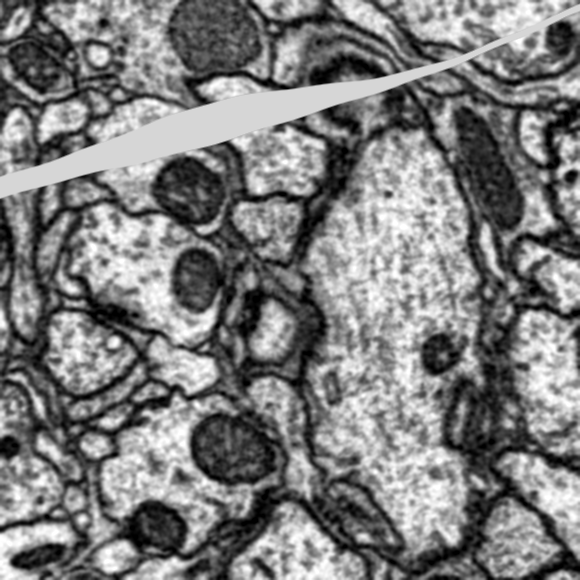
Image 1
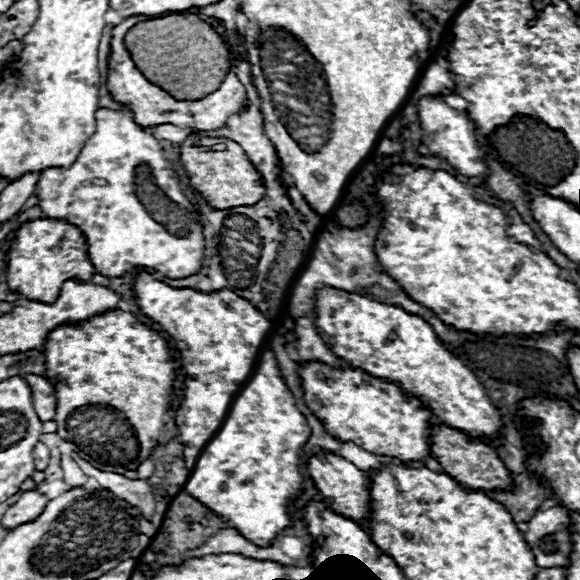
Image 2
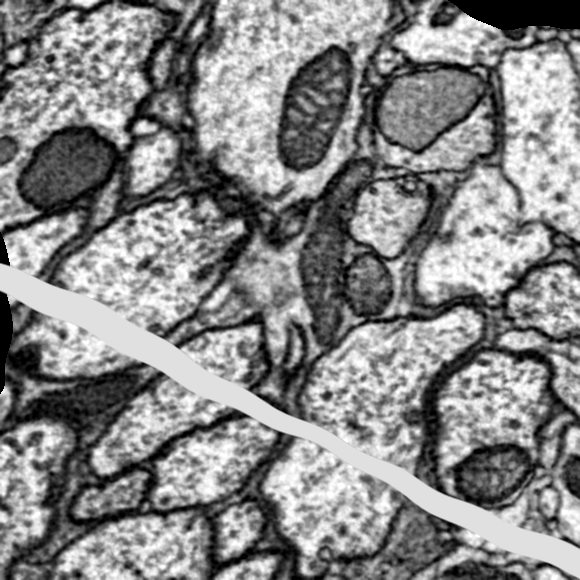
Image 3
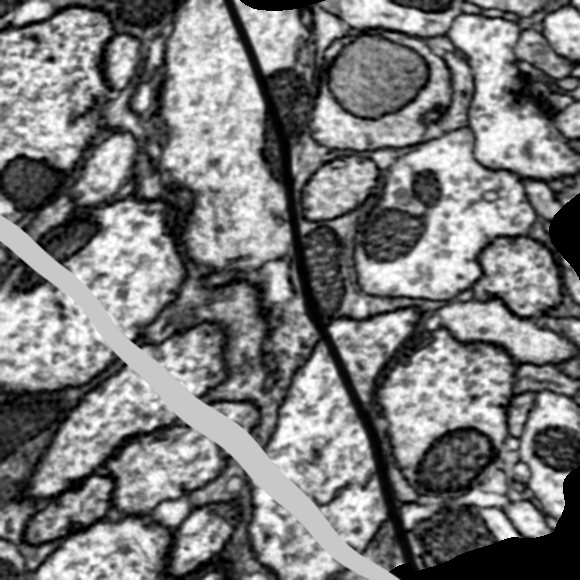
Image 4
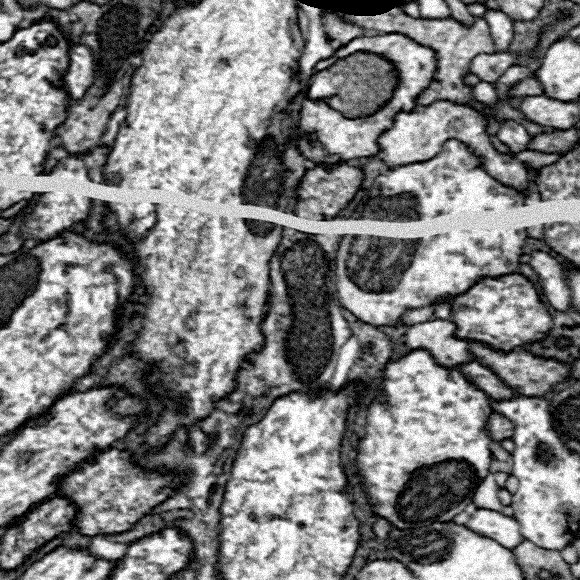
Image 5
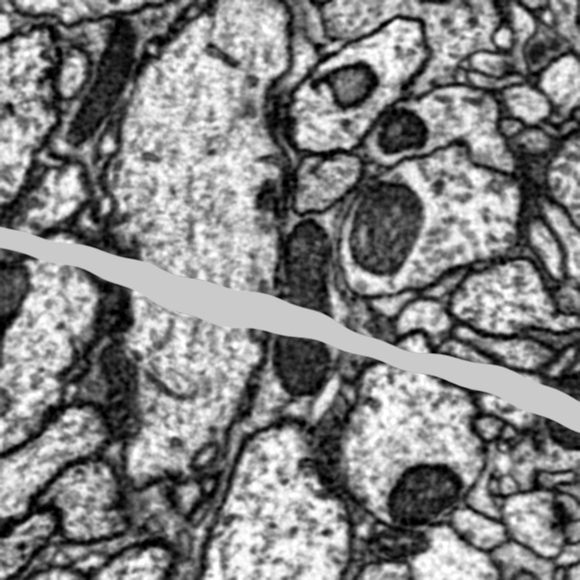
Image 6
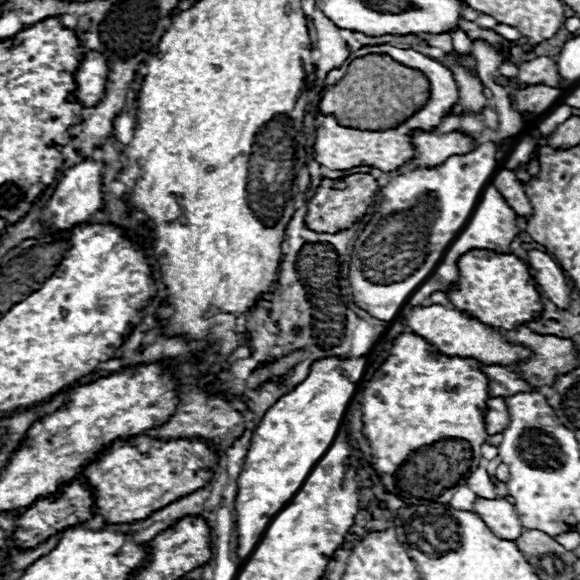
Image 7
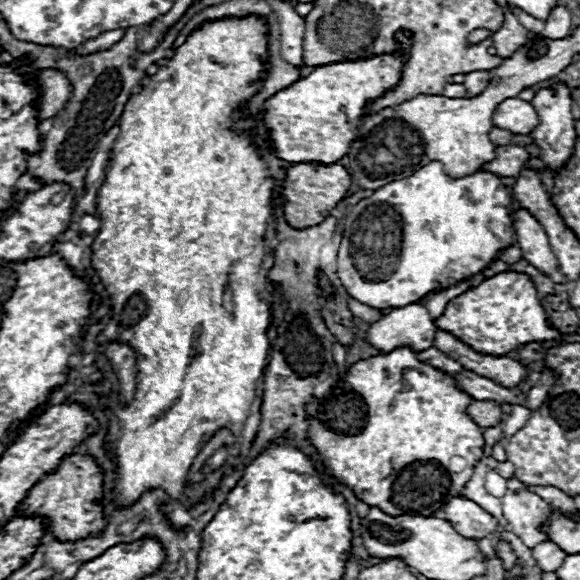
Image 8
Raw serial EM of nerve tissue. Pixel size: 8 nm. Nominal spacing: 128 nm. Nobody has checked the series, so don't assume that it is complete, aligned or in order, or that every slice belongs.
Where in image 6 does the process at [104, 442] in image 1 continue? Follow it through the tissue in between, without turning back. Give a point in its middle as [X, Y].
[488, 427]

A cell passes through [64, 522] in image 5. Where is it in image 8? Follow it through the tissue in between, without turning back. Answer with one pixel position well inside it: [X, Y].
[9, 551]

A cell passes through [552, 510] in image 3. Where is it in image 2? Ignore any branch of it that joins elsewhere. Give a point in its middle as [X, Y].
[40, 453]

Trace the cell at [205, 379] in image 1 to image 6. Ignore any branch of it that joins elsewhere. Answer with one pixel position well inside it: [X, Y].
[420, 315]

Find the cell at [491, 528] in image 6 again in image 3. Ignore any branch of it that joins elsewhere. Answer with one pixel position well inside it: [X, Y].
[551, 579]

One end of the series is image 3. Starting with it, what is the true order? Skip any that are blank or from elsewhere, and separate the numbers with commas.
3, 2, 4, 7, 5, 6, 8, 1

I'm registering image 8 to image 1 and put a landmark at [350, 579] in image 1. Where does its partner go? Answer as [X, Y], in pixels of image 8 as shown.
[219, 544]

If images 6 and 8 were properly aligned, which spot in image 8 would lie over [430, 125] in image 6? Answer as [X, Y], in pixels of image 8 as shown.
[425, 139]

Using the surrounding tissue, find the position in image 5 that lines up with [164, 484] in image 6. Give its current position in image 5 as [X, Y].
[169, 477]

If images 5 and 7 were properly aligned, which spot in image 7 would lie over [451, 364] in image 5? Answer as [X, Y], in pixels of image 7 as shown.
[442, 348]

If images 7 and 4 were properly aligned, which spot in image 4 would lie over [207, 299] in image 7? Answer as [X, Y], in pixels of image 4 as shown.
[229, 280]

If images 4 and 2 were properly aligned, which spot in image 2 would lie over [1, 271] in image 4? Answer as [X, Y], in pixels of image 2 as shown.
[561, 239]

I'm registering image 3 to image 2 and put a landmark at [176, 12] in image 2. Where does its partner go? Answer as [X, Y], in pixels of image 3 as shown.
[427, 61]

